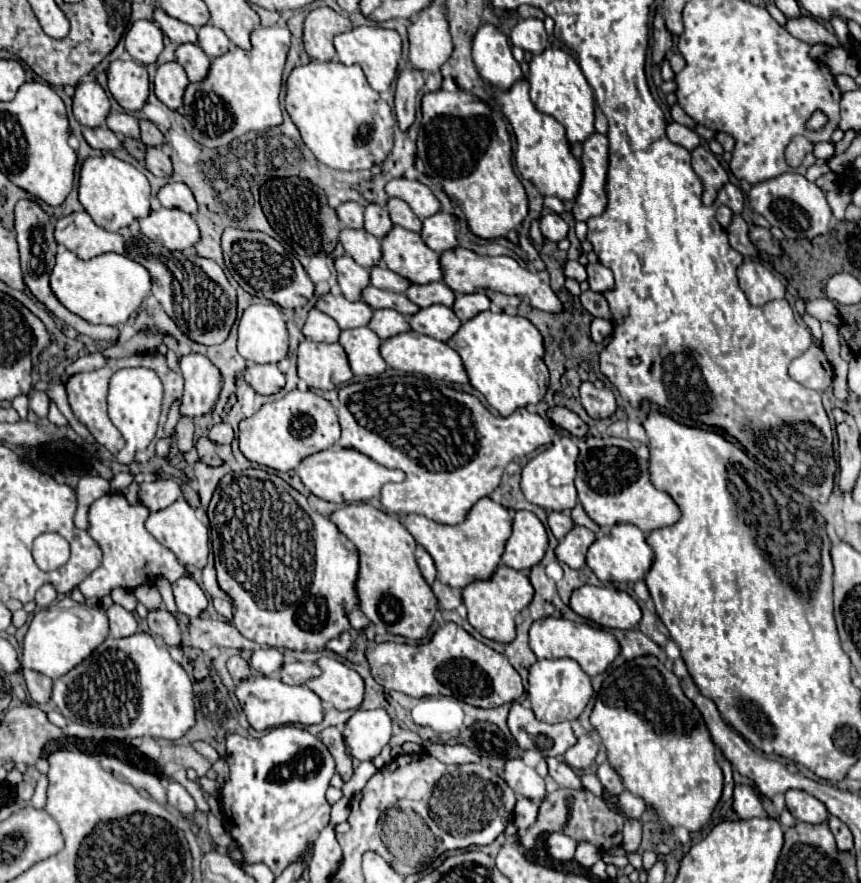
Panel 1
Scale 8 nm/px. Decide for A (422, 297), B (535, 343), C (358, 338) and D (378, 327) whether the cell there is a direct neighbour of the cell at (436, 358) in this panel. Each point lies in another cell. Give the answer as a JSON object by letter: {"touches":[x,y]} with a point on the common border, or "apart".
{"A":"apart","B":{"touches":[461,360]},"C":{"touches":[382,356]},"D":{"touches":[396,334]}}

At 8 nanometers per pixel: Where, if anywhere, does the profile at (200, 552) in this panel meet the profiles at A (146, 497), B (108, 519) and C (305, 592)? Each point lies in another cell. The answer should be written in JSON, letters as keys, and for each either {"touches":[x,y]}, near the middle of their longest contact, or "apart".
{"A":{"touches":[167,506]},"B":{"touches":[163,544]},"C":{"touches":[208,534]}}

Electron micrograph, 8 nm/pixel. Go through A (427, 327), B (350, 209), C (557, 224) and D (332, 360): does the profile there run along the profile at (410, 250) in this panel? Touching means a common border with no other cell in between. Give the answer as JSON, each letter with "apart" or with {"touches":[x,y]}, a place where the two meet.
{"A":"apart","B":"apart","C":"apart","D":"apart"}

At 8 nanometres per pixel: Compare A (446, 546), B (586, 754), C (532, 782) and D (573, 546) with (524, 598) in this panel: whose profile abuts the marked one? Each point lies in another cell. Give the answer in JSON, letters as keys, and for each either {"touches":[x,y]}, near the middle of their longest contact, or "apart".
{"A":{"touches":[482,580]},"B":"apart","C":"apart","D":"apart"}

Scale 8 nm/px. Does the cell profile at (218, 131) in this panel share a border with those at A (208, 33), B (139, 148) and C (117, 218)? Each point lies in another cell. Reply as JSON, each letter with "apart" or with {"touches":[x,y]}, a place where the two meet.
{"A":{"touches":[222,54]},"B":"apart","C":"apart"}

